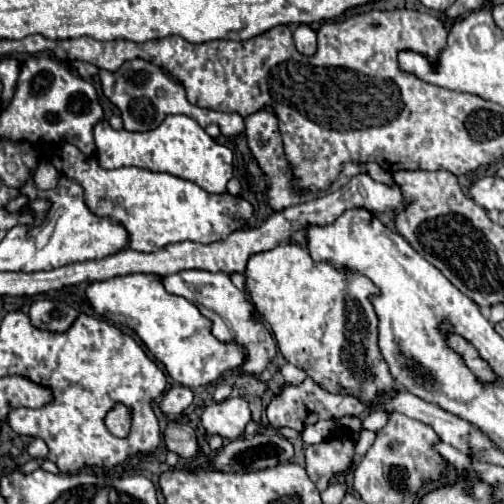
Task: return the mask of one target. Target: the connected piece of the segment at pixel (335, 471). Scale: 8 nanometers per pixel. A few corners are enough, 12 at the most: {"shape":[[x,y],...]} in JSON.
{"shape":[[333,433],[305,449],[305,469],[319,491],[353,467],[355,441]]}

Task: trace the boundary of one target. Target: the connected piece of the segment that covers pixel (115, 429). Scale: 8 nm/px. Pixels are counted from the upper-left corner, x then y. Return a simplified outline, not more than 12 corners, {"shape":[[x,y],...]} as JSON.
{"shape":[[115,403],[105,415],[105,427],[115,437],[127,437],[131,409]]}

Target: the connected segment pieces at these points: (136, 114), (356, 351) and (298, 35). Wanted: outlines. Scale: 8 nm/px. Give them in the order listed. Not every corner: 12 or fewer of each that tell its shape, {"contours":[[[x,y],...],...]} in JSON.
{"contours":[[[145,59],[101,71],[103,93],[127,131],[149,131],[171,113],[245,129],[239,113],[189,103],[185,87]],[[287,243],[245,289],[283,357],[365,403],[395,391],[377,291]],[[299,25],[293,41],[299,53],[315,55],[317,35],[309,25]]]}

